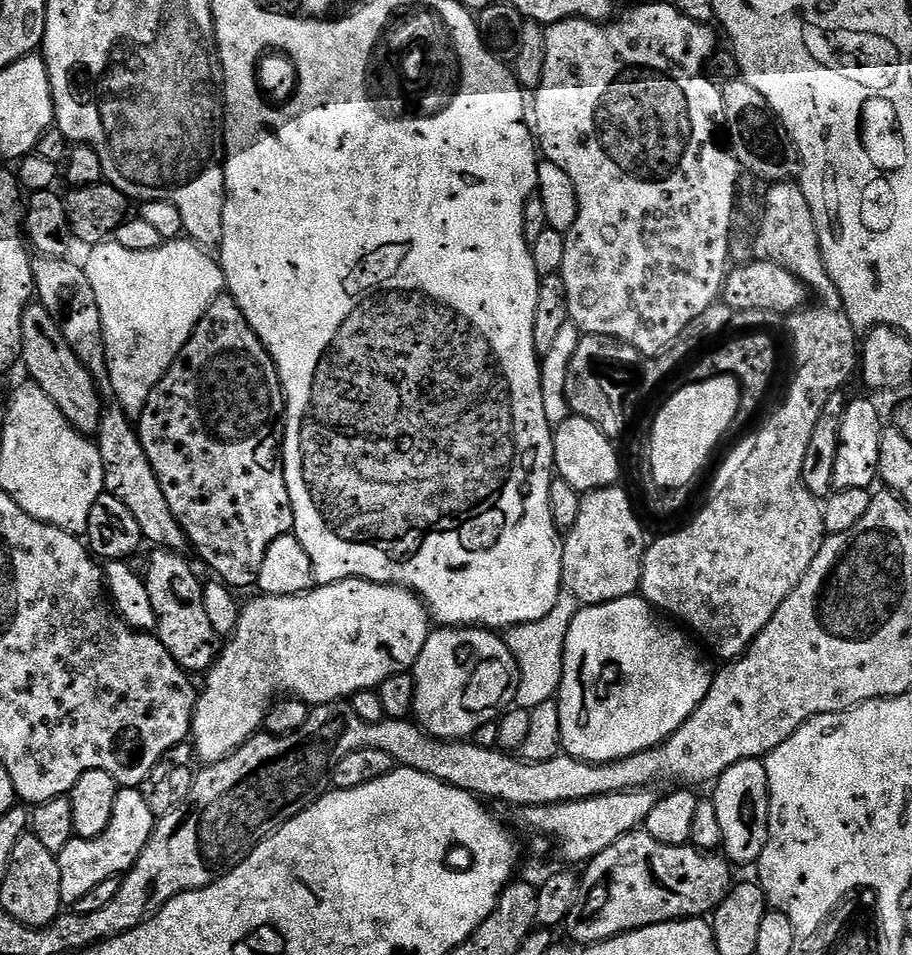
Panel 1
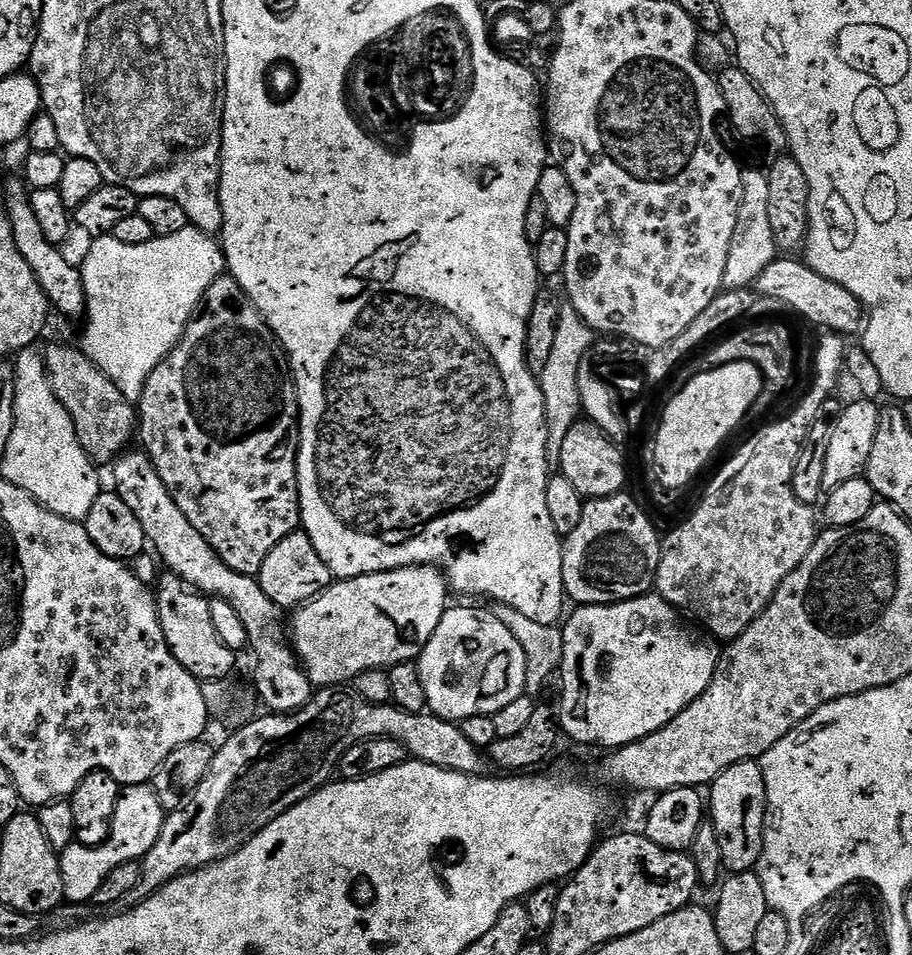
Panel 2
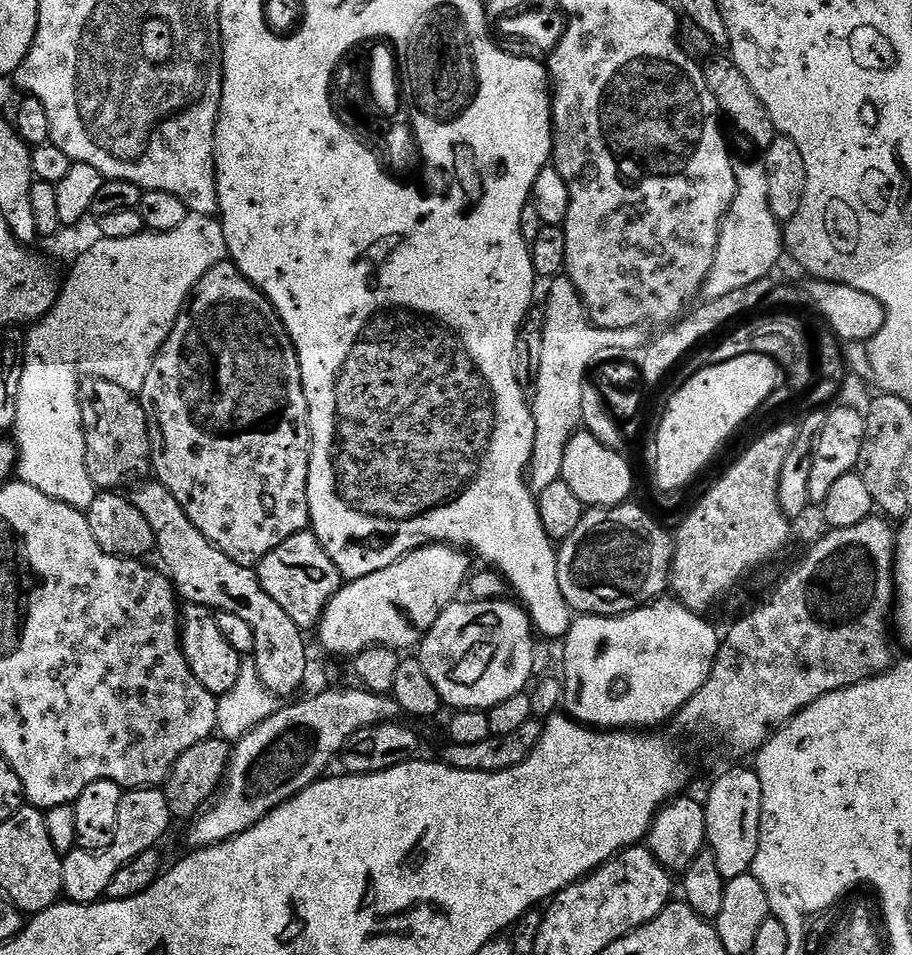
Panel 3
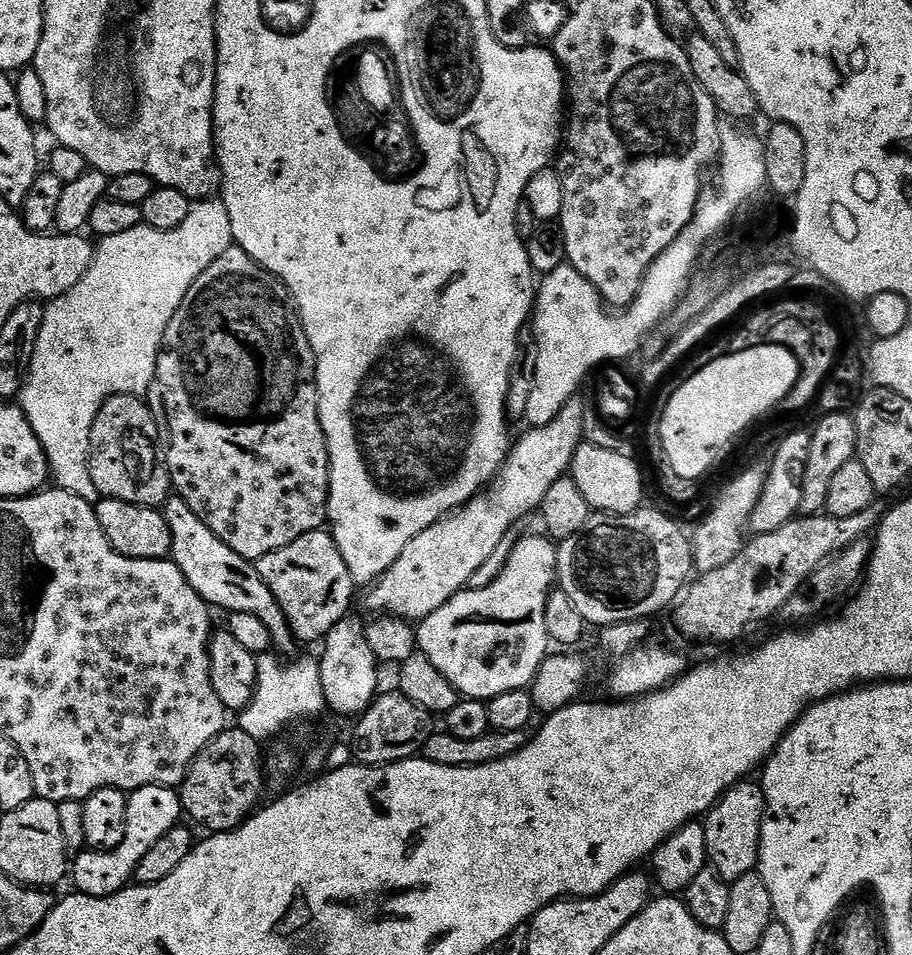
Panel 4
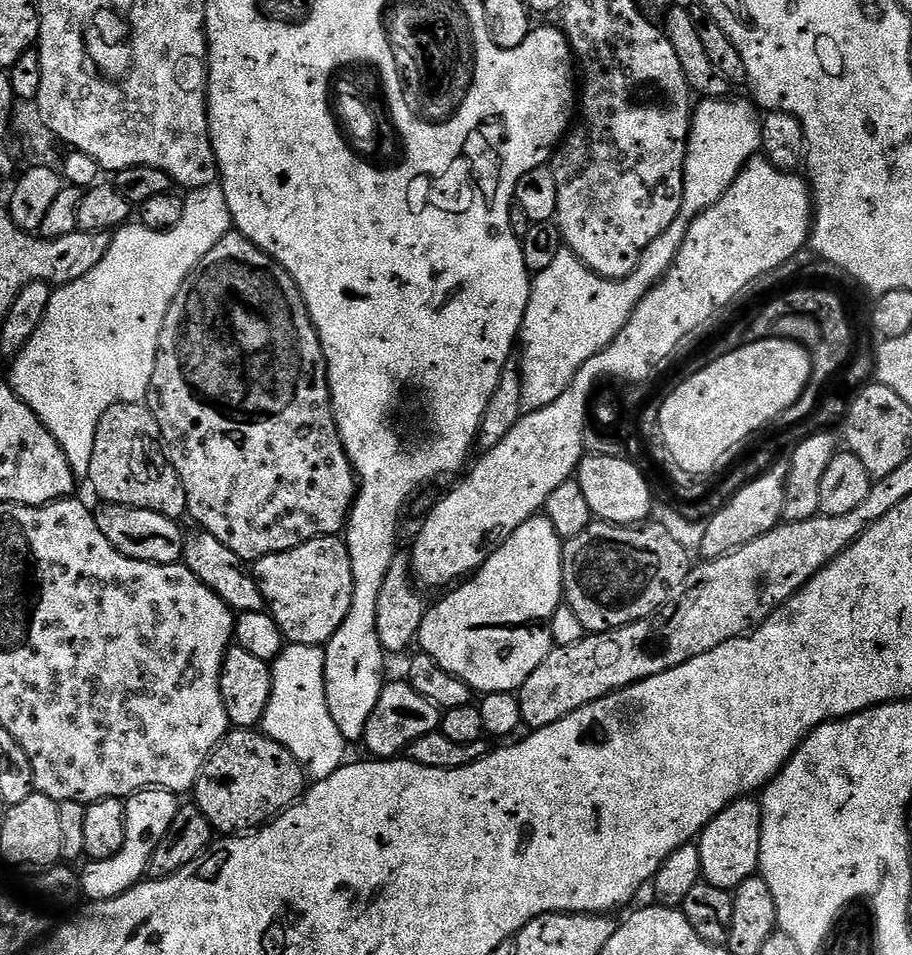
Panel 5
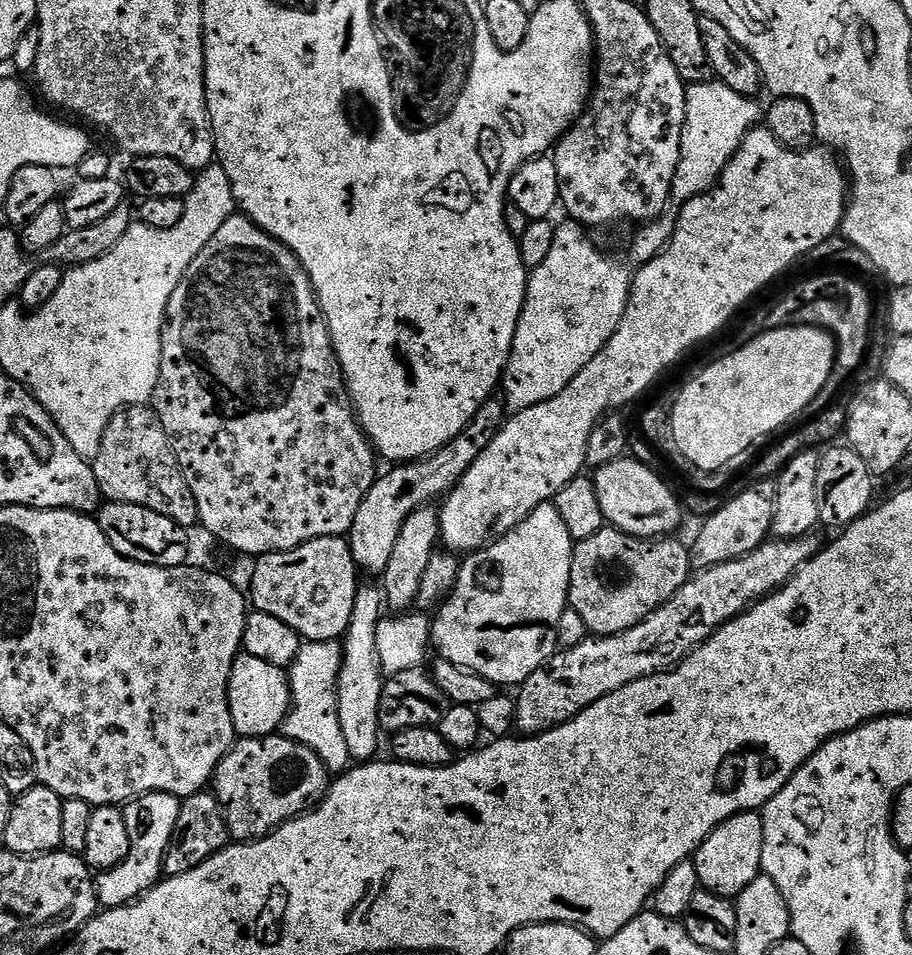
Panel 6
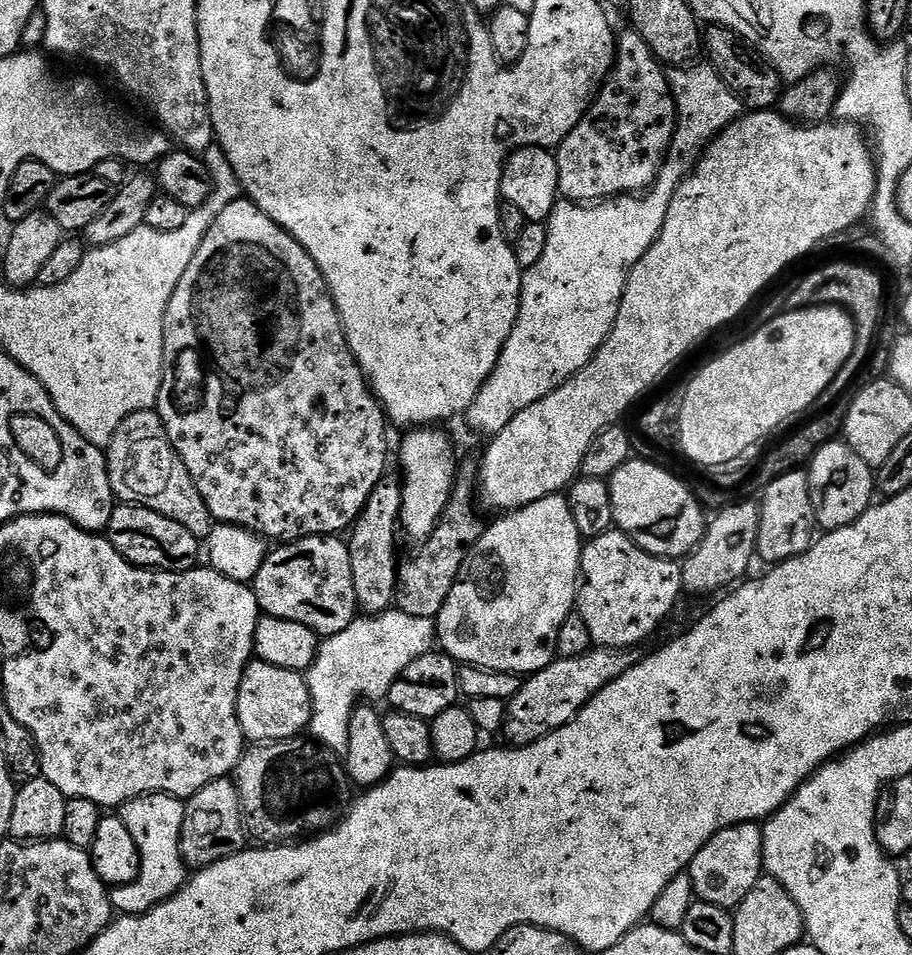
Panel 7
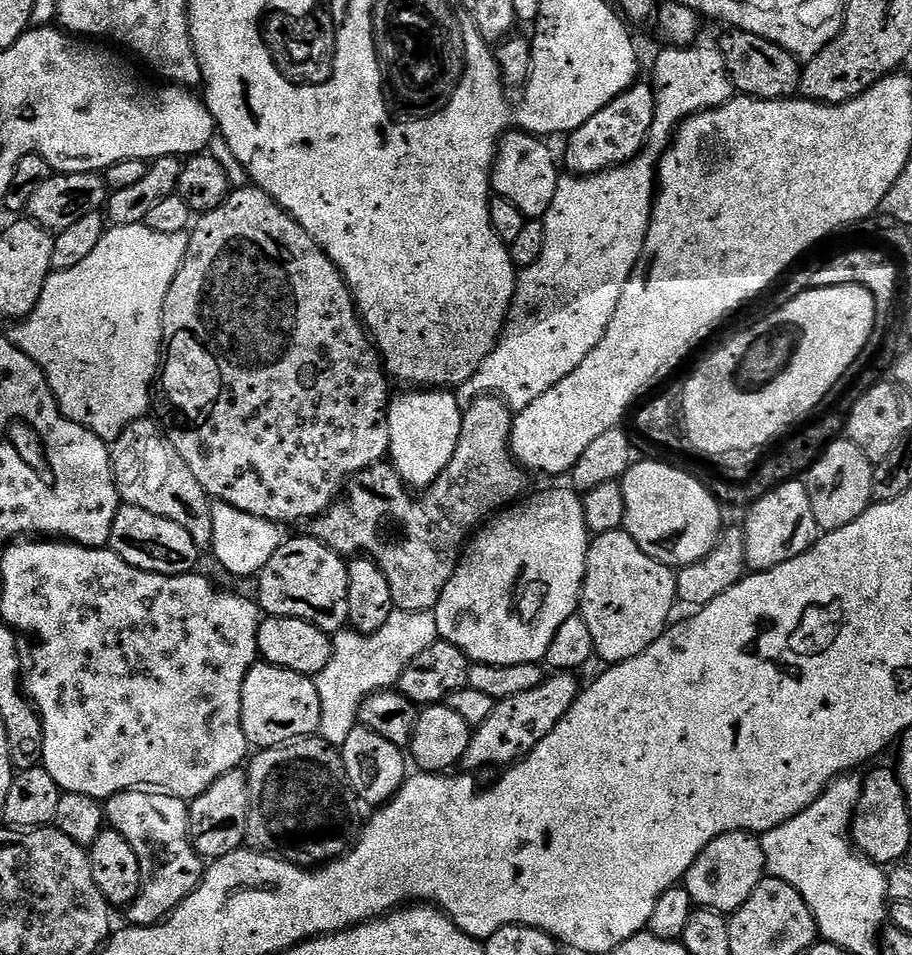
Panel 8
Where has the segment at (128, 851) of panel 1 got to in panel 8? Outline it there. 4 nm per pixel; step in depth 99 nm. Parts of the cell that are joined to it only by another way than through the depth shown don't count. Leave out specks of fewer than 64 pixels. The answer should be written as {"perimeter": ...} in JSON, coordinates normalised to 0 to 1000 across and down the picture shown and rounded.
{"perimeter":[[[144,825],[140,829],[125,831],[114,842],[114,853],[122,870],[134,873],[147,894],[151,894],[151,907],[154,908],[154,935],[147,945],[138,952],[141,969],[159,972],[166,968],[173,968],[182,962],[192,951],[204,941],[213,931],[219,927],[224,919],[225,902],[211,889],[211,879],[206,876],[206,848],[207,843],[203,839],[189,834],[185,829],[172,829],[170,827],[155,827]]]}

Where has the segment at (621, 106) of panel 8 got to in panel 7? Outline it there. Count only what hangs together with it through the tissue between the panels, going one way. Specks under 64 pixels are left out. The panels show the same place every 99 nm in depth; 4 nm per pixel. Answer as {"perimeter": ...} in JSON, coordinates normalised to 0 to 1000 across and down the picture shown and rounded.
{"perimeter":[[[695,31],[680,34],[675,44],[675,65],[671,69],[654,103],[638,125],[621,140],[621,145],[609,156],[612,170],[614,203],[628,212],[657,212],[670,209],[672,205],[705,203],[715,196],[719,184],[728,173],[728,164],[739,145],[741,135],[741,104],[732,88],[729,68],[719,62],[708,44]]]}

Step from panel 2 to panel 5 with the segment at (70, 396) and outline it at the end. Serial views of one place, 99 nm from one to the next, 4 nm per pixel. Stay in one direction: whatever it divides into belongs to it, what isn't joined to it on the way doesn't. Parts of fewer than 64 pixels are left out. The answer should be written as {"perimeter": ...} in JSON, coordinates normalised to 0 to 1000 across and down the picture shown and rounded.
{"perimeter":[[[157,422],[151,423],[130,423],[129,425],[121,425],[121,429],[116,429],[116,434],[112,434],[112,442],[107,442],[107,454],[103,459],[103,480],[99,480],[99,492],[94,499],[95,506],[101,506],[101,511],[111,519],[114,528],[133,528],[134,530],[143,530],[144,532],[155,532],[156,534],[164,534],[178,538],[182,542],[196,546],[197,539],[201,541],[206,535],[206,527],[204,526],[204,513],[200,509],[200,505],[195,501],[195,496],[191,492],[191,488],[184,483],[180,471],[180,466],[175,460],[175,447],[169,438],[166,427]]]}

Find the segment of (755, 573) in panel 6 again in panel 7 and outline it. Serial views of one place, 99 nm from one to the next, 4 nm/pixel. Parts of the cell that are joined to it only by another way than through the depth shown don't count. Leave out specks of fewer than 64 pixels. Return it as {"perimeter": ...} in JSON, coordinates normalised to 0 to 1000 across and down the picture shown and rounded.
{"perimeter":[[[650,677],[643,685],[629,689],[611,689],[593,704],[584,704],[571,715],[568,727],[556,734],[557,750],[553,754],[552,770],[557,770],[563,780],[584,779],[599,769],[621,760],[629,754],[664,717],[691,702],[695,694],[692,682],[683,679]]]}

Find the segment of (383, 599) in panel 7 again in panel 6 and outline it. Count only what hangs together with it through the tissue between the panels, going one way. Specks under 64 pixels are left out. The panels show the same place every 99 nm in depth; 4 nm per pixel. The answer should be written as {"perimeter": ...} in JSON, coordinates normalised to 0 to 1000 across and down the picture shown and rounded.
{"perimeter":[[[552,418],[534,419],[526,426],[526,432],[516,440],[507,454],[498,459],[489,467],[485,467],[476,475],[465,477],[461,482],[448,482],[435,485],[425,495],[413,497],[406,509],[401,521],[397,521],[397,530],[393,530],[393,538],[388,538],[388,551],[379,562],[391,596],[396,600],[405,599],[412,605],[420,604],[428,584],[432,584],[432,571],[436,568],[436,559],[441,559],[441,551],[445,542],[457,532],[475,527],[477,519],[490,520],[491,516],[509,499],[511,492],[524,484],[524,475],[537,467],[545,452],[555,443],[555,428]]]}

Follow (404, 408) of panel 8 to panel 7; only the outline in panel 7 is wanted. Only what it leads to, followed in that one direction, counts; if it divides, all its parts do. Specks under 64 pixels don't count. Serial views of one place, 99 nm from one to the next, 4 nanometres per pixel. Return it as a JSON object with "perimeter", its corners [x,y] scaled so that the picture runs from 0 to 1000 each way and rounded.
{"perimeter":[[[456,446],[446,453],[447,457],[439,465],[439,486],[443,489],[441,497],[441,518],[439,520],[439,547],[438,552],[453,565],[453,571],[459,572],[471,563],[489,534],[496,520],[496,512],[500,510],[502,498],[502,485],[500,473],[496,470],[496,461],[489,453],[482,452],[478,446]]]}

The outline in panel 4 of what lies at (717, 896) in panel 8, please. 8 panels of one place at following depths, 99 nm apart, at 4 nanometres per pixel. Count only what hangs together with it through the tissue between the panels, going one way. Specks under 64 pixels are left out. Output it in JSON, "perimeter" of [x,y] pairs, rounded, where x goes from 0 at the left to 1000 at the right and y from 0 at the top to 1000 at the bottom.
{"perimeter":[[[813,819],[791,834],[771,860],[780,912],[799,924],[821,916],[833,903],[833,866],[838,860],[838,827],[832,820]]]}

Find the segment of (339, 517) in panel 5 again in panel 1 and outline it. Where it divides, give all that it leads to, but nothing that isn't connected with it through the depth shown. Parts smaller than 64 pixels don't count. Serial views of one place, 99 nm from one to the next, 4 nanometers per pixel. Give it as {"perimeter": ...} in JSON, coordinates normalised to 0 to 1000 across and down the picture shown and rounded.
{"perimeter":[[[243,308],[229,320],[226,329],[211,347],[211,353],[195,371],[195,375],[182,387],[182,392],[173,400],[173,404],[164,413],[156,434],[151,438],[151,451],[156,471],[160,471],[160,480],[164,480],[164,488],[173,501],[173,509],[178,509],[178,517],[182,517],[182,526],[186,526],[186,534],[196,547],[200,555],[206,560],[207,571],[216,570],[215,578],[238,599],[240,606],[255,618],[272,616],[282,610],[287,593],[287,584],[292,576],[296,576],[296,568],[300,563],[309,563],[320,557],[322,534],[318,526],[318,513],[314,513],[311,499],[311,484],[309,473],[305,468],[305,445],[311,434],[311,409],[307,406],[307,397],[303,392],[303,381],[299,380],[294,369],[287,362],[285,355],[279,350],[274,337],[259,319],[259,314],[252,308]]]}

